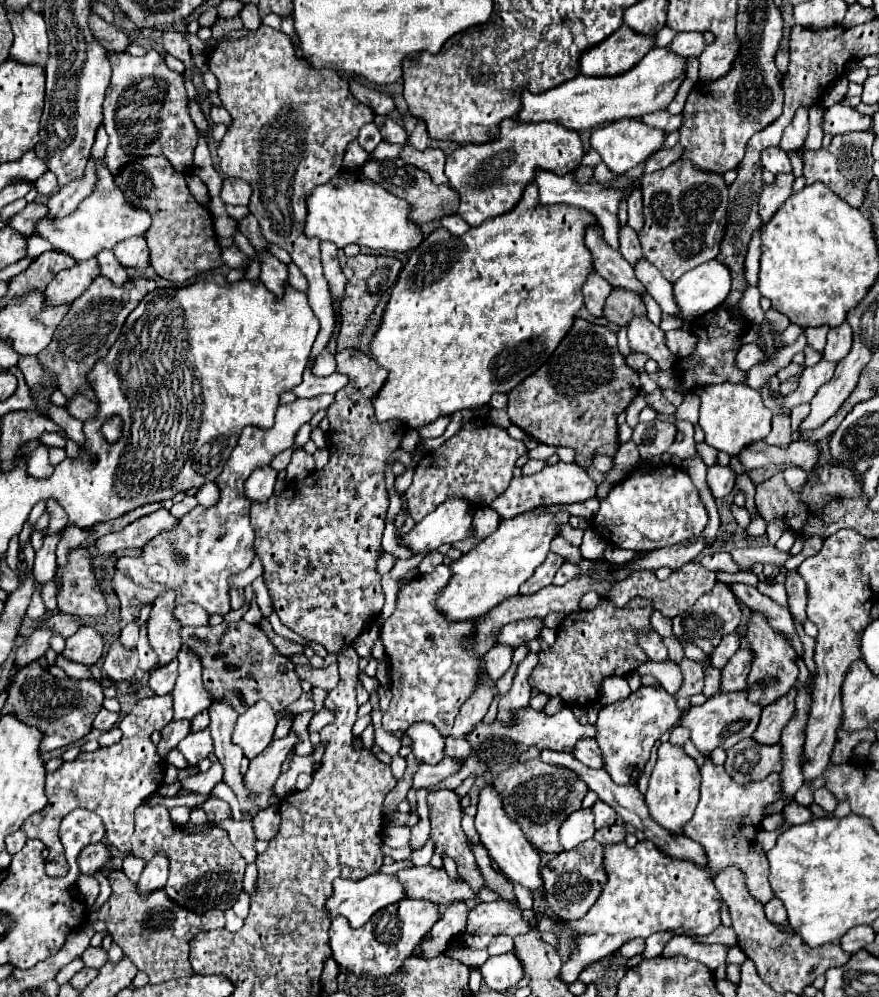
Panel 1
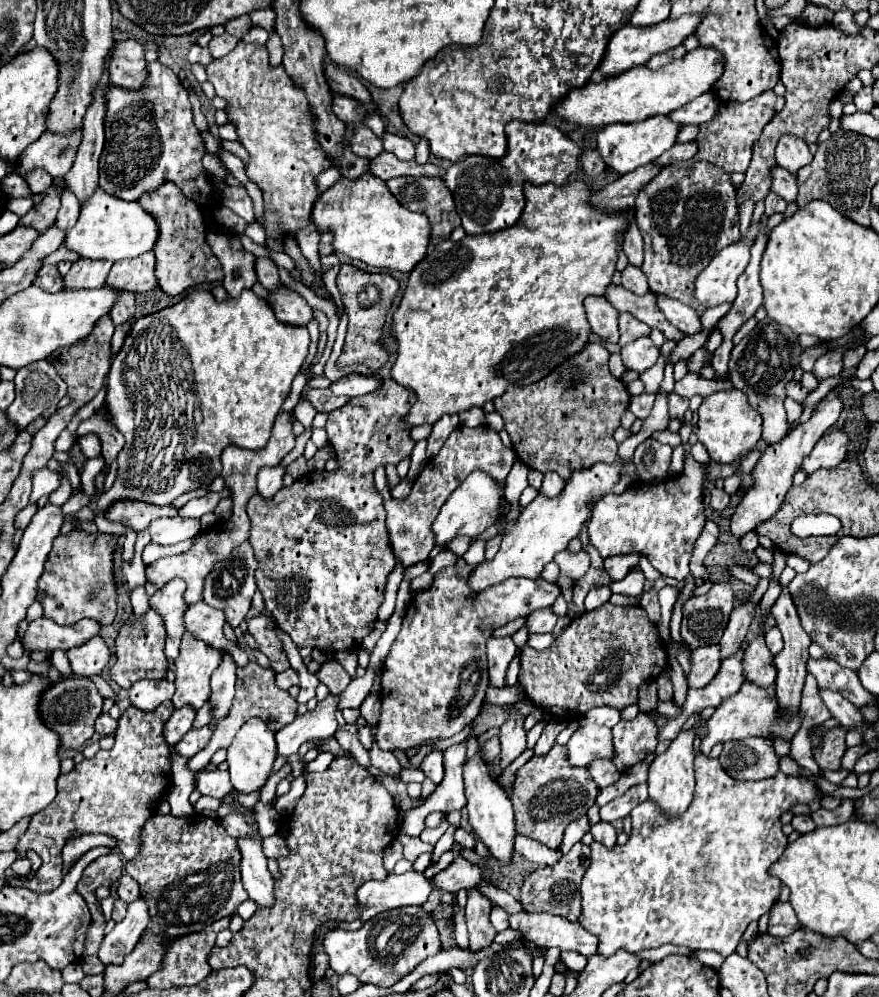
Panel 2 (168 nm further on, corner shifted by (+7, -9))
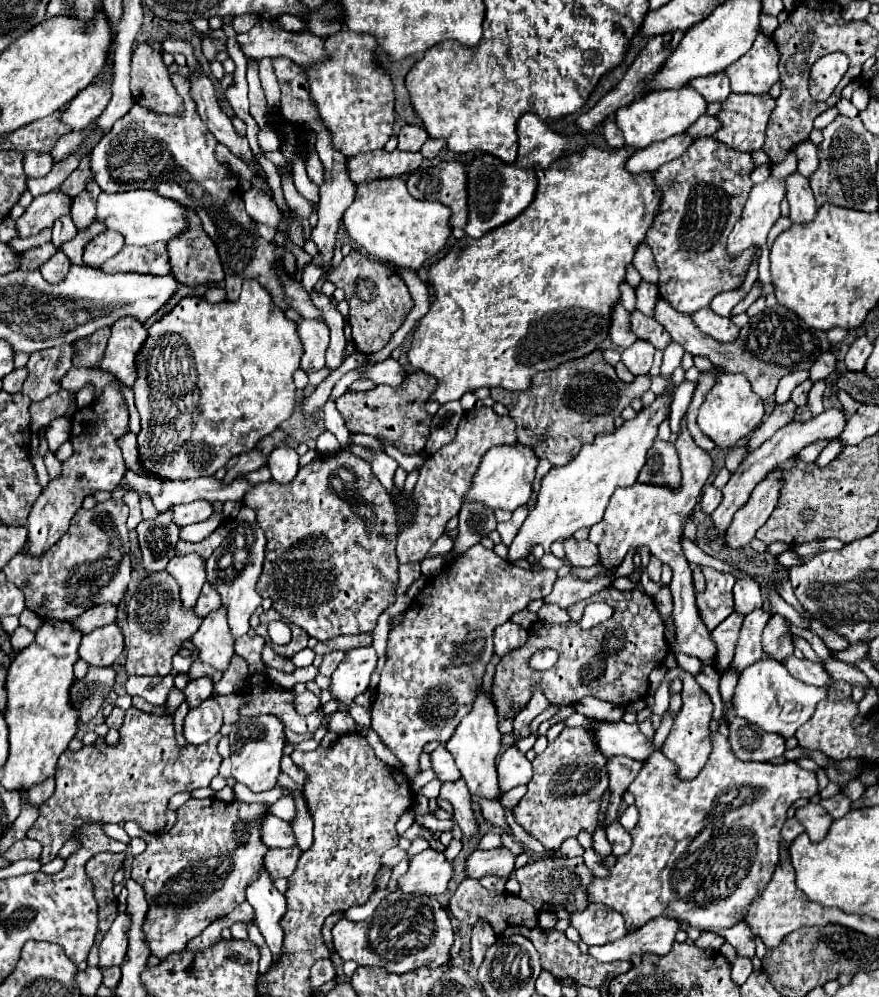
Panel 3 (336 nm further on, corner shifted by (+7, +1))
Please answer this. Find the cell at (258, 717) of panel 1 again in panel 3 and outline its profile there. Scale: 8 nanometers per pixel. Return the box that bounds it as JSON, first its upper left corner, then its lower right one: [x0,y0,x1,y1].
[229,715,285,793]

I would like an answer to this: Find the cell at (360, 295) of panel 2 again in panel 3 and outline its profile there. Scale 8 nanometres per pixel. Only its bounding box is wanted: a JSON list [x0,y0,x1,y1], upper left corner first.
[329,251,413,355]

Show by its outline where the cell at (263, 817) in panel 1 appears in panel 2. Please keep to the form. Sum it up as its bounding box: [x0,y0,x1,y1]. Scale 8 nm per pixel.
[263,833,289,859]

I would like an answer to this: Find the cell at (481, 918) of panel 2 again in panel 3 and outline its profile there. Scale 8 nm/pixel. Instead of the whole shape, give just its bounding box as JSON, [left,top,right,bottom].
[471,923,495,967]

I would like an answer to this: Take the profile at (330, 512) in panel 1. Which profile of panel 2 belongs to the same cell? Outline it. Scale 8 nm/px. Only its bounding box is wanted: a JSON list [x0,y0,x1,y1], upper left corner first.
[247,379,415,653]

